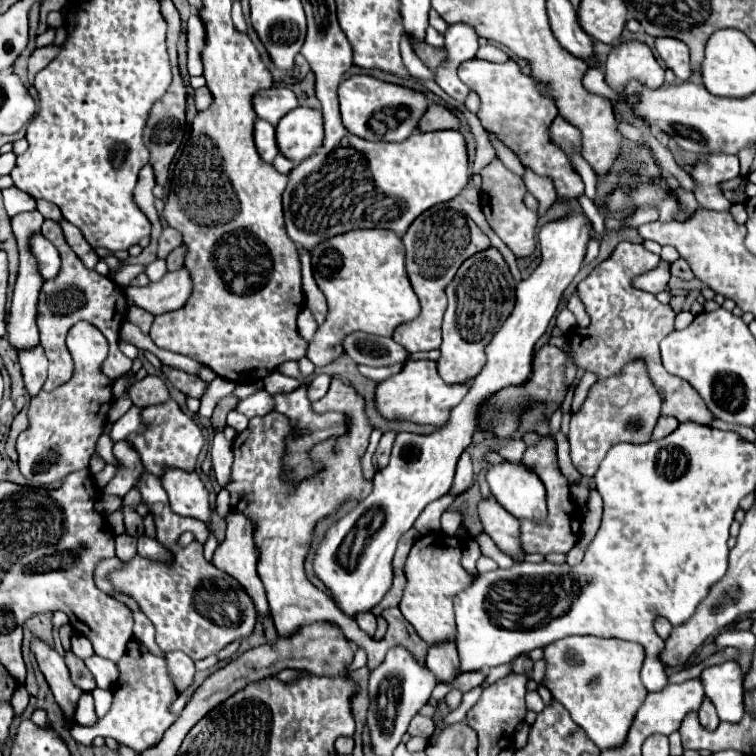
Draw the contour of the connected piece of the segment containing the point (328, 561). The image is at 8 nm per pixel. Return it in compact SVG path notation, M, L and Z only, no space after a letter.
M570 215L546 223L540 229L538 239L542 261L528 279L518 283L514 311L486 345L486 365L470 383L462 403L450 411L446 425L428 435L398 433L390 463L374 475L372 493L348 515L338 519L320 541L314 557L314 575L324 583L332 601L344 615L356 619L358 613L366 613L382 601L392 587L392 557L398 539L414 525L428 503L440 499L452 487L456 463L478 431L482 405L498 391L522 385L528 379L534 345L554 317L562 293L582 267L586 245L590 241L590 225L584 215Z

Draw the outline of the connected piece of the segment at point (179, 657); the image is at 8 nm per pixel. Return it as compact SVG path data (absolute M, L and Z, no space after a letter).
M172 651L166 655L168 657L168 667L170 667L170 675L174 679L174 685L184 691L194 677L194 661L184 655L182 651Z

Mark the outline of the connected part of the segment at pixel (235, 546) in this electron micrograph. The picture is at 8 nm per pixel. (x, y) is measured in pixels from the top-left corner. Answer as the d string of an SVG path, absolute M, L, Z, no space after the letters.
M228 513L226 515L226 523L228 523L228 529L226 529L226 539L220 543L220 547L216 549L214 553L214 559L212 563L230 573L248 593L250 597L254 599L254 603L258 603L258 617L264 617L268 613L268 605L266 605L266 593L264 593L264 585L258 577L258 571L256 571L256 563L258 563L258 549L256 549L256 543L254 543L254 523L242 515L242 513Z

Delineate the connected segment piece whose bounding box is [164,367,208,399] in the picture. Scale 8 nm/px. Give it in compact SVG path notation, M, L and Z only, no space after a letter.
M164 367L164 375L168 377L168 381L178 387L186 397L194 397L194 399L200 399L208 387L206 381L202 381L200 377L196 375L188 375L184 371L178 371L178 369L170 369L170 367Z

